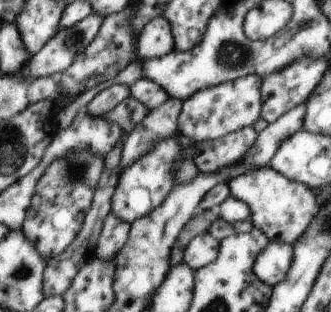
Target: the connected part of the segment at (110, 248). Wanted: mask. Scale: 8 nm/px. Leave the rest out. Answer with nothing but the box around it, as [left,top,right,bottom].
[96,211,130,262]

